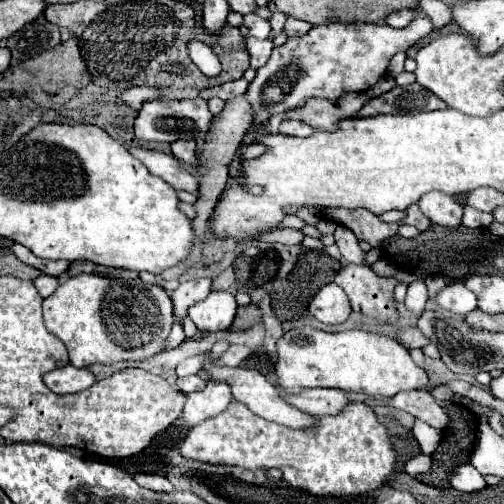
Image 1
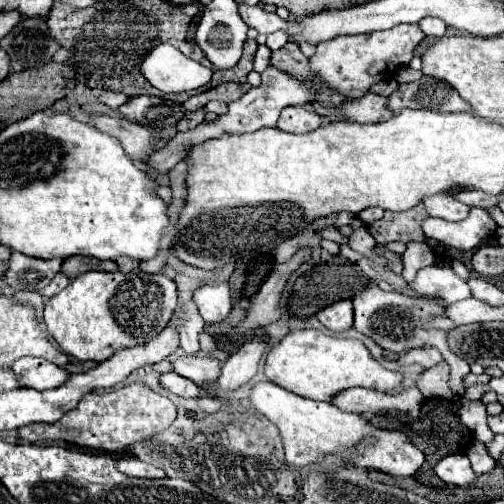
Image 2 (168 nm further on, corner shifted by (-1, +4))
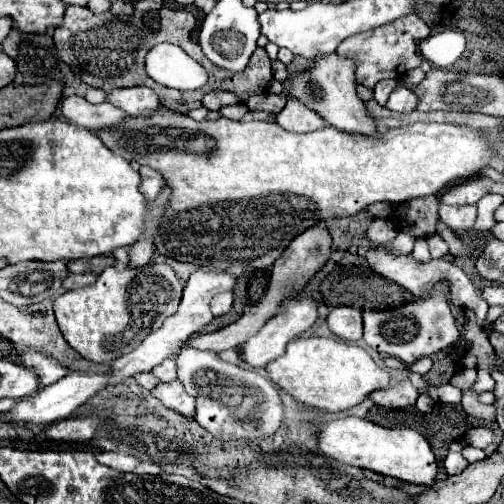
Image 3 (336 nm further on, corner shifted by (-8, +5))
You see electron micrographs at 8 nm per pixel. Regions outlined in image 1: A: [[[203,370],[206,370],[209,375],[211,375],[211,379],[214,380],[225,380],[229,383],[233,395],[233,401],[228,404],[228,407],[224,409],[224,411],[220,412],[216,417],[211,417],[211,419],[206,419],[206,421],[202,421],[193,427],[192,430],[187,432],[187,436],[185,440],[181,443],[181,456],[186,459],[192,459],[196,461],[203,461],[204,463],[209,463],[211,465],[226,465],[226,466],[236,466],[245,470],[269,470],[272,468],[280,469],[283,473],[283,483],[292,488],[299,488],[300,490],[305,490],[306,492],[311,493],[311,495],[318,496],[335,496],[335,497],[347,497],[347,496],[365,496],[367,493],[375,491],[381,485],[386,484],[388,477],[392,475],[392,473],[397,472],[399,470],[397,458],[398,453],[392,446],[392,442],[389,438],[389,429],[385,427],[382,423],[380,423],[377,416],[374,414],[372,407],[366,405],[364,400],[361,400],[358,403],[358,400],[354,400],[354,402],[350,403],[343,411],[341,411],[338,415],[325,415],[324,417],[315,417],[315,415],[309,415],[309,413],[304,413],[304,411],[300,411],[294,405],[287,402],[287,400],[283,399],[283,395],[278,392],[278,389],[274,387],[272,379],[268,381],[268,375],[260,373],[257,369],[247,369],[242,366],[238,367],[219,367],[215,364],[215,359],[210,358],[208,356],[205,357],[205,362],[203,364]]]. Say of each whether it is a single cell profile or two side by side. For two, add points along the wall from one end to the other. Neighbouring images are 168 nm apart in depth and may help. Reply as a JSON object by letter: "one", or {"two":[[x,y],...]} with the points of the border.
{"A":{"two":[[233,400],[242,402],[267,420],[291,428],[309,429],[316,423],[316,417]]}}

